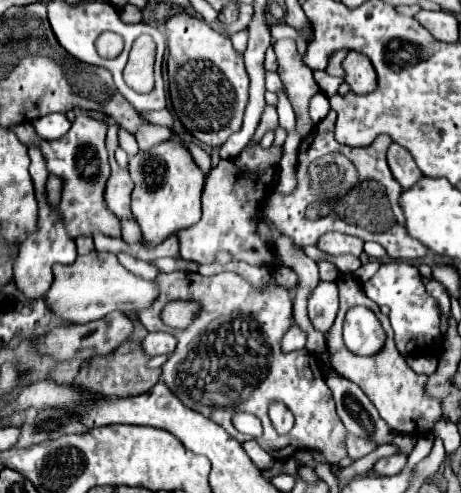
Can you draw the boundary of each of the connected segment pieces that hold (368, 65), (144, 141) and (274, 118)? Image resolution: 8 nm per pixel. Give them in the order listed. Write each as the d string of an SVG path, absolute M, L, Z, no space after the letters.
M348 52L348 56L342 62L342 68L346 72L346 84L350 86L350 92L354 94L370 94L378 86L378 76L374 72L372 62L360 54L360 52Z
M144 120L144 126L142 126L142 130L138 130L136 140L138 140L140 150L150 150L152 146L156 146L156 144L160 144L160 142L170 140L170 136L172 136L170 128L154 126L154 124L150 124L150 122Z
M266 106L264 108L260 126L264 126L266 130L276 130L276 126L278 126L278 114L276 114L276 108L274 106Z

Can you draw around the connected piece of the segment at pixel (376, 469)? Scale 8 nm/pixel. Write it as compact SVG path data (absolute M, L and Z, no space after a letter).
M394 454L394 456L380 458L380 460L372 466L372 472L374 472L376 476L394 476L398 470L402 470L402 466L406 466L406 458L402 458L400 454Z

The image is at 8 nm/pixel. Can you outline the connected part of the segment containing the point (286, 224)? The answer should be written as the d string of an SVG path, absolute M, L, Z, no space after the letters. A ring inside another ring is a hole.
M330 112L316 126L316 130L312 130L312 136L306 136L302 140L300 152L298 152L298 188L290 196L272 194L264 204L266 218L276 222L278 230L284 236L290 236L294 240L294 244L298 244L300 248L304 248L308 244L316 244L316 240L322 234L336 230L342 234L356 236L364 242L374 240L374 242L382 244L384 250L388 252L388 256L394 260L422 258L426 254L426 246L422 246L422 242L418 242L416 238L412 238L406 232L406 218L404 218L404 210L400 206L402 188L394 180L394 176L388 168L388 162L386 162L386 152L388 152L388 146L392 144L392 138L378 136L370 146L363 148L342 146L334 140L334 124L336 124L336 114ZM334 152L348 156L348 160L356 166L358 176L360 176L358 186L354 186L346 194L346 200L340 204L340 208L332 208L332 202L320 202L318 192L312 192L312 188L310 188L310 174L308 174L308 166L314 160L318 160L326 154L334 154Z

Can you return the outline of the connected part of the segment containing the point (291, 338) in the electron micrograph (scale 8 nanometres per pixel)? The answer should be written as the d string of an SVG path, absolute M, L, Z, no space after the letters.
M292 326L286 332L286 338L282 338L282 346L286 346L286 350L294 350L294 348L304 348L306 346L306 332L300 330L298 326Z

